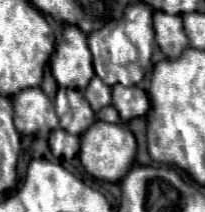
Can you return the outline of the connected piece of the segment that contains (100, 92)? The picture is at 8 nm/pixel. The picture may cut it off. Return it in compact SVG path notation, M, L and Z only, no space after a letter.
M94 76L84 92L88 104L92 106L94 112L98 112L100 108L108 106L110 104L110 86L106 86L98 76Z

